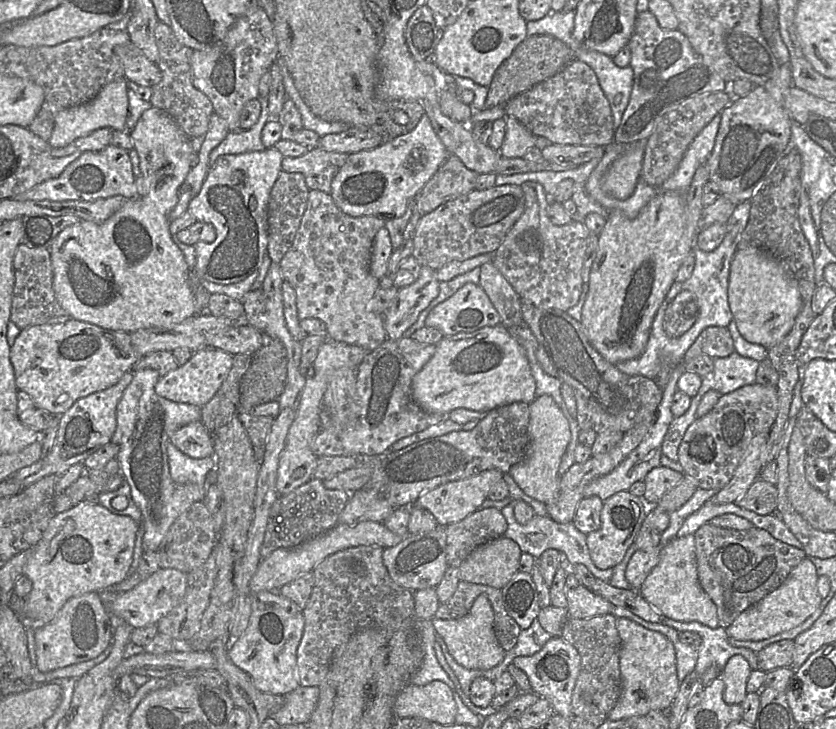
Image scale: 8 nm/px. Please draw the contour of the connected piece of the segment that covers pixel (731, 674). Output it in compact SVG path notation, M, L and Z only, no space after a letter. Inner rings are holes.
M741 655L729 658L718 678L722 679L725 688L723 701L726 704L741 704L745 699L746 685L752 669L748 661Z

